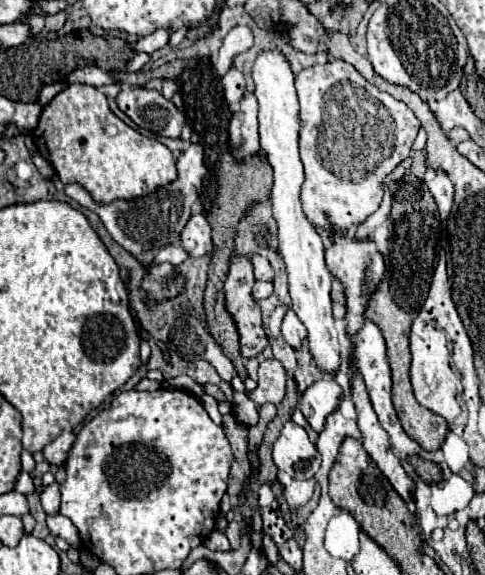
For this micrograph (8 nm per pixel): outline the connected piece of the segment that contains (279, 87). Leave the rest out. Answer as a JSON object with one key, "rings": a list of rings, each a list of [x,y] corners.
{"rings":[[[270,49],[258,53],[252,67],[252,79],[256,85],[254,95],[260,105],[258,113],[260,145],[262,151],[266,153],[268,163],[274,169],[274,187],[270,193],[270,201],[274,217],[278,221],[278,243],[280,243],[280,255],[288,271],[292,309],[308,331],[308,343],[316,365],[320,367],[322,373],[334,373],[340,367],[340,343],[332,319],[332,301],[330,301],[330,285],[334,277],[326,267],[324,241],[316,233],[316,229],[312,229],[310,221],[304,217],[300,203],[304,171],[302,171],[302,161],[298,157],[300,121],[298,121],[298,97],[294,91],[294,73],[290,69],[286,55],[280,49]]]}

